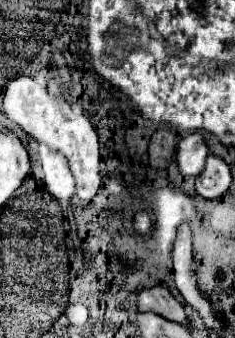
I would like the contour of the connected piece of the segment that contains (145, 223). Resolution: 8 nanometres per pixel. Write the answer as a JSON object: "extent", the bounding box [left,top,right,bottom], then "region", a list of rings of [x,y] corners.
{"extent":[133,211,151,233],"region":[[[139,211],[135,215],[135,221],[133,221],[133,227],[139,231],[139,233],[147,233],[151,229],[151,217],[147,211]]]}

